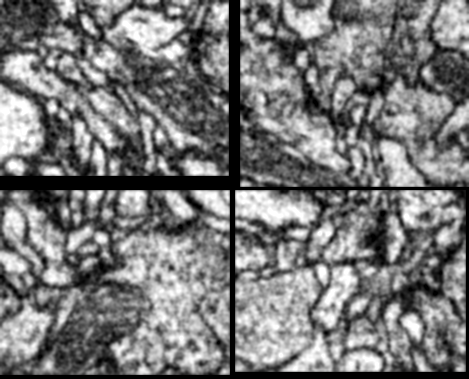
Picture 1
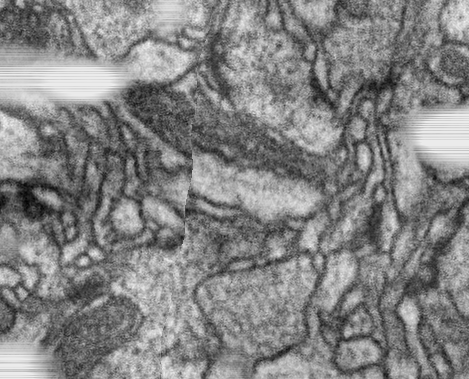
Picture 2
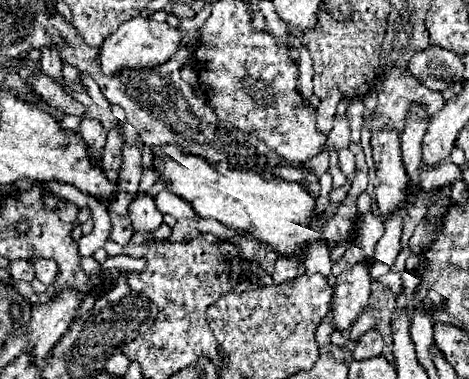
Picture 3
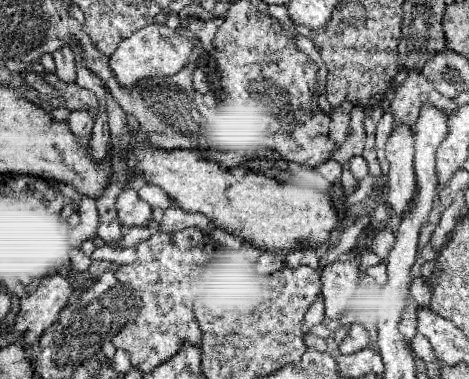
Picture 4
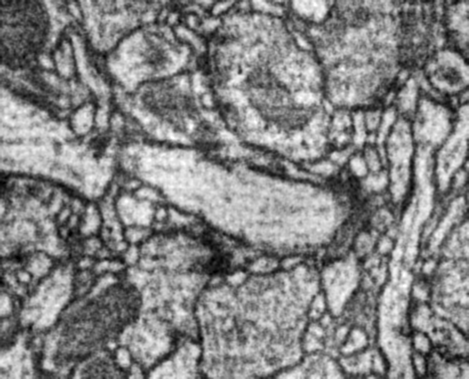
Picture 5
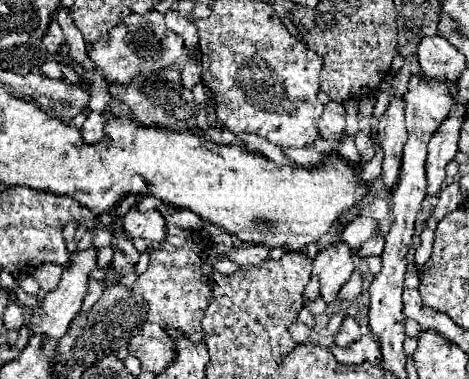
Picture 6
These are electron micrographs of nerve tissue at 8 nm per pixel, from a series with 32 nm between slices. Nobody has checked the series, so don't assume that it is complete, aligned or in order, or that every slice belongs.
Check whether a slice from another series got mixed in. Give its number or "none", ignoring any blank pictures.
none

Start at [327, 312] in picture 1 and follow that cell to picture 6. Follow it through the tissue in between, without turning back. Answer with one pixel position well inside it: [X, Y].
[333, 266]

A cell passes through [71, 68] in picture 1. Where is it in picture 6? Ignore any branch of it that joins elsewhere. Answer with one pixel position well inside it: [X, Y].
[54, 38]

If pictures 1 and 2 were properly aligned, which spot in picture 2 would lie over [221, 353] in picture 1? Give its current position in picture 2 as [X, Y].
[219, 339]

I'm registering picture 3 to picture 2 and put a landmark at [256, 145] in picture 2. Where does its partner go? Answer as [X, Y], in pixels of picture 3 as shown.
[239, 152]

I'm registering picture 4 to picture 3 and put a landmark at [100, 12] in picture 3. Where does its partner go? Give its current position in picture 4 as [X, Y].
[114, 19]

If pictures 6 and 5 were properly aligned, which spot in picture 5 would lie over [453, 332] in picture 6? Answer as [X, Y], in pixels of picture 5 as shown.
[461, 343]

